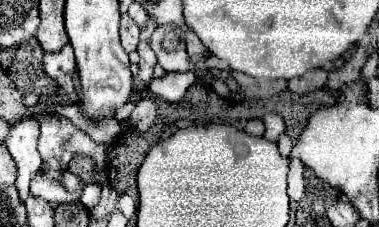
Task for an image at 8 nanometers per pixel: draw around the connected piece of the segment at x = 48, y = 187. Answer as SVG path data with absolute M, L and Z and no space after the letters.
M37 172L33 178L31 178L31 194L35 198L43 198L47 200L49 204L53 206L59 206L59 204L71 204L71 202L79 202L81 198L81 192L73 192L73 190L67 190L65 186L61 186L59 182L47 178L45 174Z

